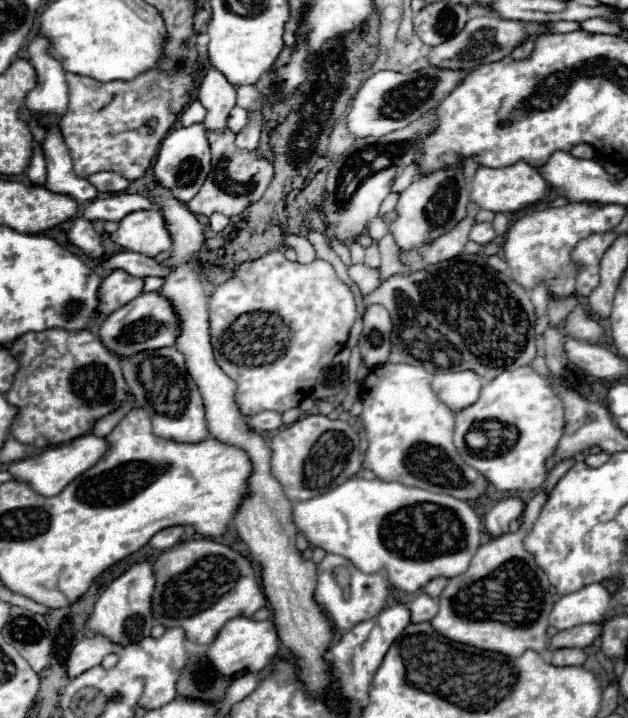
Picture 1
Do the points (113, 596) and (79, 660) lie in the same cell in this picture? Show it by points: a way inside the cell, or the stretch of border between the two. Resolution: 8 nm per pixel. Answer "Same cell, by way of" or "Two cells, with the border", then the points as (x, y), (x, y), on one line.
Two cells, with the border (88, 631), (96, 632), (97, 634), (104, 634), (105, 636), (108, 636), (111, 640), (113, 640), (113, 642), (121, 644), (122, 647)

